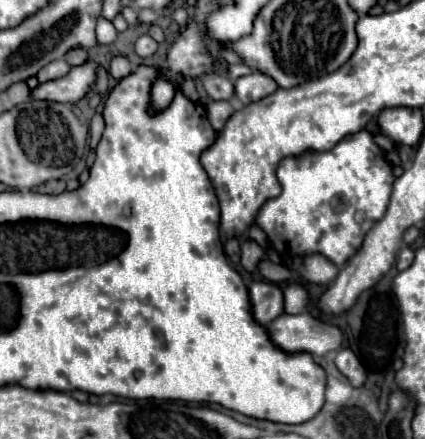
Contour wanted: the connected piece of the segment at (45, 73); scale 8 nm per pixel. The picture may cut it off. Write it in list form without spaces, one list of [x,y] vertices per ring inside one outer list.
[[[59,58],[59,60],[53,60],[47,66],[43,66],[39,70],[37,78],[39,78],[39,82],[47,82],[47,80],[55,80],[55,78],[65,76],[69,70],[71,70],[71,66],[67,64],[67,60],[65,58]]]

